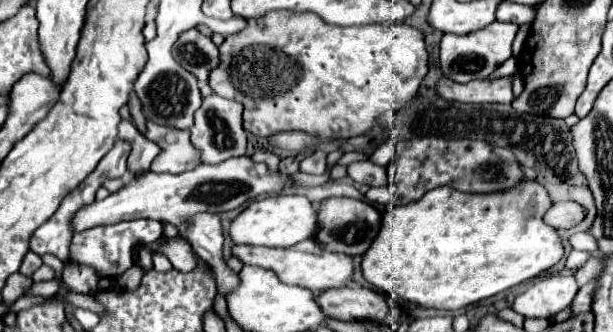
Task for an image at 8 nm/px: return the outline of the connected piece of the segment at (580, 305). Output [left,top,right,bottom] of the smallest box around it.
[572,282,596,314]

